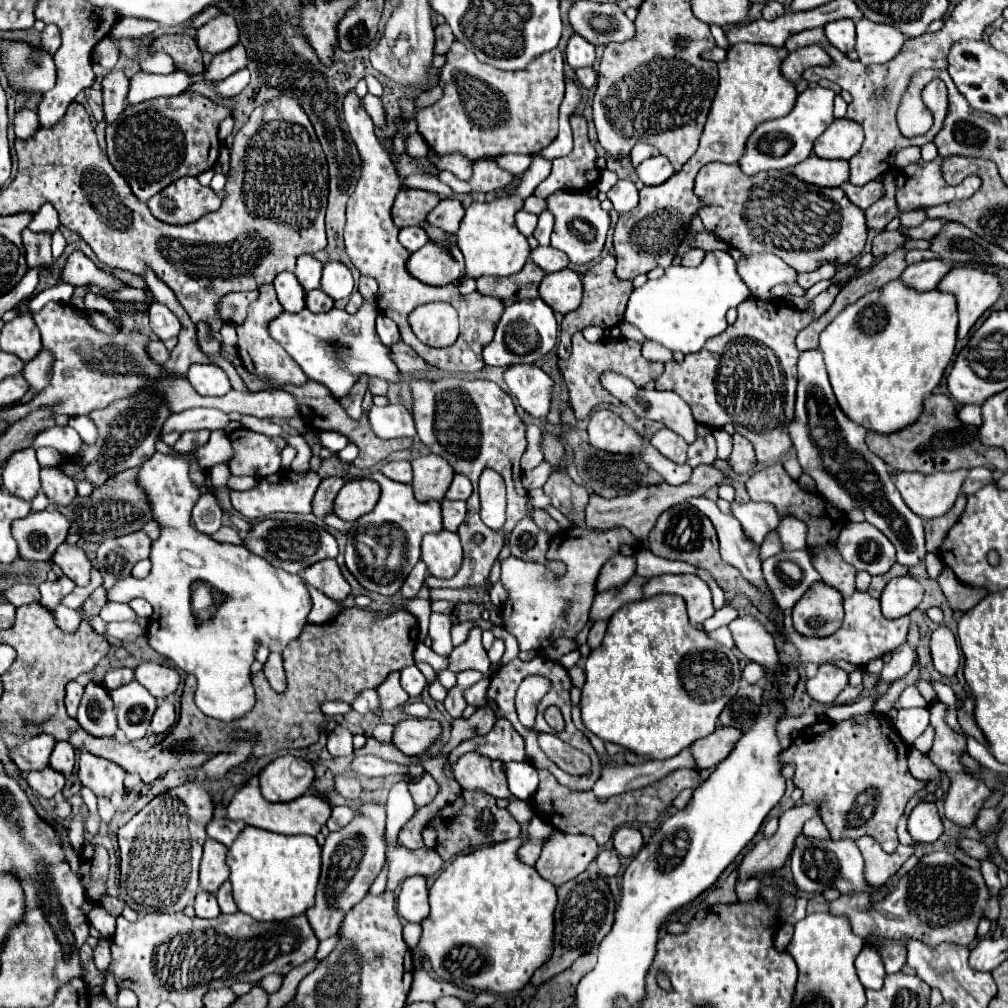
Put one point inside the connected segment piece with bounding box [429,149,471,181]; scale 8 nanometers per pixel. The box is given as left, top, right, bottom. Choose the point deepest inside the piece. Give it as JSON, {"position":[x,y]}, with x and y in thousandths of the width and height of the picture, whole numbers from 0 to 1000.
{"position":[455,164]}

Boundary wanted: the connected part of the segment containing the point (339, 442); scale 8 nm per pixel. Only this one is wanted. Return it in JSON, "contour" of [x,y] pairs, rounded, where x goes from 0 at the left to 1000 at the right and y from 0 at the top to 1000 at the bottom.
{"contour":[[[318,428],[318,441],[328,445],[330,449],[338,447],[344,441],[344,434],[340,434],[338,430],[330,430],[330,428]]]}

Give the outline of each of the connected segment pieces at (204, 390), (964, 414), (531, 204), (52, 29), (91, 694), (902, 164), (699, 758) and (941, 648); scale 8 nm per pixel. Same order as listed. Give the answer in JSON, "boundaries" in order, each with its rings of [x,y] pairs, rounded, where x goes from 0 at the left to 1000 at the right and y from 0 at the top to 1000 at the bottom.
{"boundaries":[[[[189,362],[186,376],[197,392],[223,392],[229,388],[227,374],[213,362]]],[[[957,402],[949,408],[949,416],[957,422],[967,422],[967,424],[973,424],[975,420],[975,414],[973,414],[973,404],[967,404],[967,402]]],[[[525,195],[525,197],[521,199],[521,205],[519,205],[519,207],[525,209],[525,211],[535,213],[535,211],[543,209],[543,199],[541,199],[541,197],[535,197],[535,195]]],[[[47,25],[43,31],[41,31],[41,43],[39,47],[51,55],[55,55],[55,51],[61,47],[61,35],[59,35],[59,29],[55,25]]],[[[88,678],[78,699],[78,719],[94,731],[110,731],[116,725],[114,701],[108,686],[98,678]]],[[[898,146],[894,150],[890,150],[888,154],[888,166],[892,168],[898,168],[906,162],[910,162],[914,158],[914,152],[912,152],[912,146]]],[[[709,723],[707,729],[689,735],[684,741],[688,747],[688,753],[689,753],[689,763],[691,765],[707,763],[727,745],[733,731],[735,731],[733,723]]],[[[938,620],[930,622],[924,628],[922,644],[924,644],[924,652],[926,652],[928,664],[938,672],[945,672],[949,662],[951,662],[951,654],[953,654],[947,630]]]]}

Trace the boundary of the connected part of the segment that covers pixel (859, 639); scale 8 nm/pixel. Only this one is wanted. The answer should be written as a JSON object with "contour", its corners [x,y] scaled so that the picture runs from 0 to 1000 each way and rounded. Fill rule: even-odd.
{"contour":[[[848,586],[844,592],[836,594],[838,602],[838,612],[836,620],[832,626],[828,626],[822,632],[797,632],[791,626],[781,626],[781,636],[791,644],[791,656],[801,660],[801,658],[826,658],[826,656],[842,656],[848,660],[860,660],[868,652],[876,652],[876,648],[882,648],[896,640],[900,636],[900,628],[904,622],[902,612],[892,612],[892,614],[878,614],[872,604],[872,596],[866,594],[860,586]]]}

